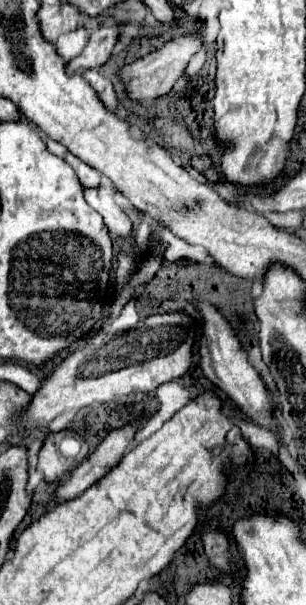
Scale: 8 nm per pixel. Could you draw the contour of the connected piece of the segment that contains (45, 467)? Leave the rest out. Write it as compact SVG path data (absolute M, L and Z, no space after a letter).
M64 430L64 432L50 432L44 440L44 446L38 454L38 470L44 474L46 482L60 482L64 478L64 474L70 468L76 468L86 456L88 456L88 444L84 438L80 436L72 436L78 440L78 448L80 452L74 458L66 458L58 448L62 446L66 434L72 434L72 430Z

